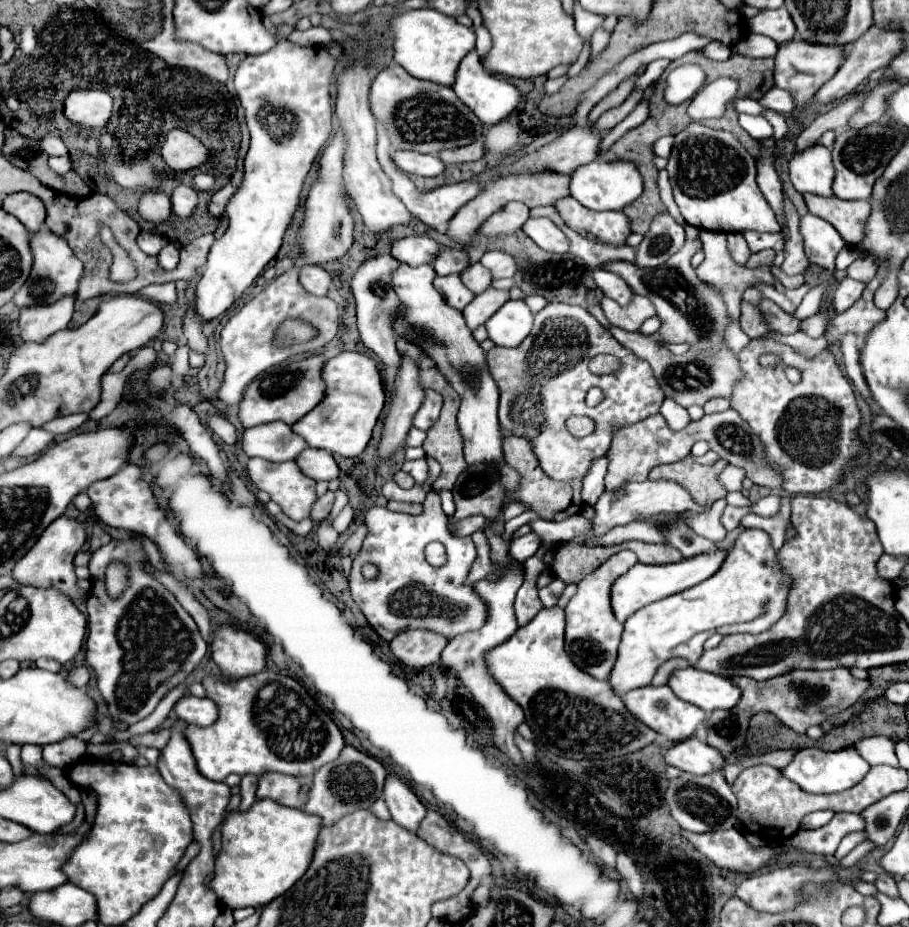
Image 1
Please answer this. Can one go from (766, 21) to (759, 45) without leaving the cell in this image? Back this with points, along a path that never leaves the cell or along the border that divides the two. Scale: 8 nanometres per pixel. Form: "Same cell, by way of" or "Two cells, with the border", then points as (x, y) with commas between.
Two cells, with the border (749, 30), (751, 32), (754, 32), (755, 34), (762, 34), (763, 36), (772, 38), (778, 45)

